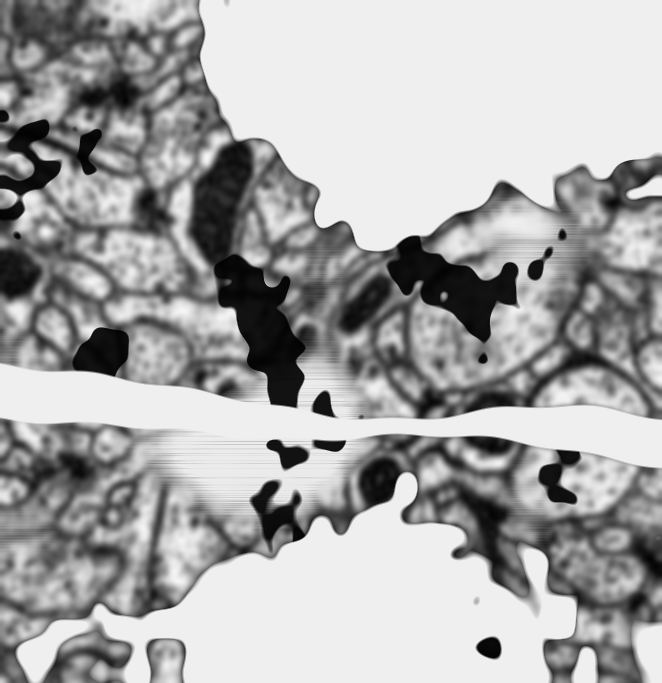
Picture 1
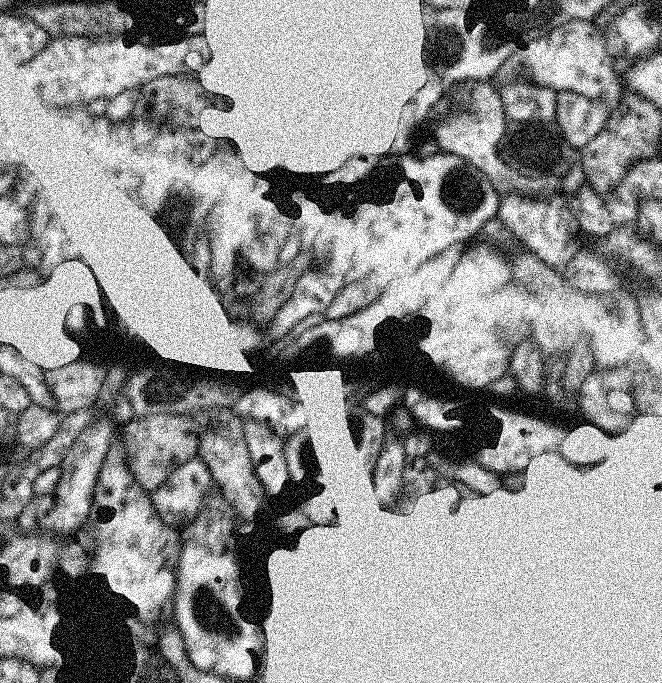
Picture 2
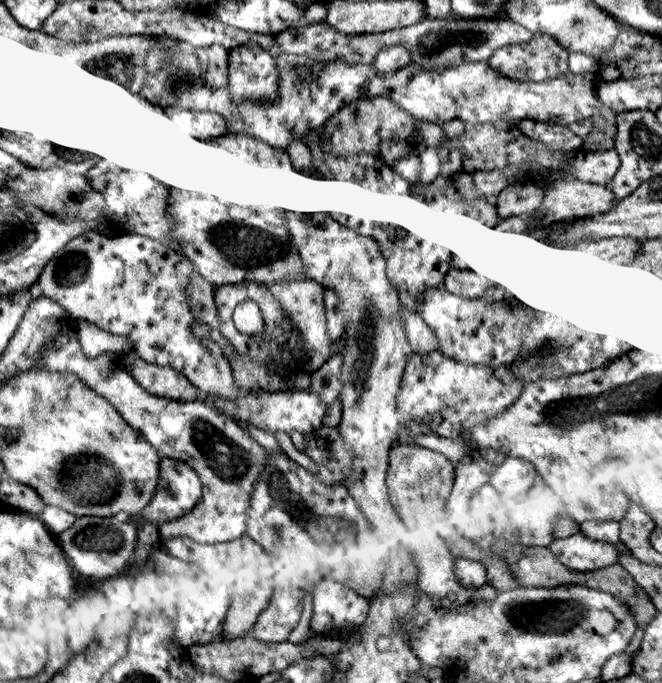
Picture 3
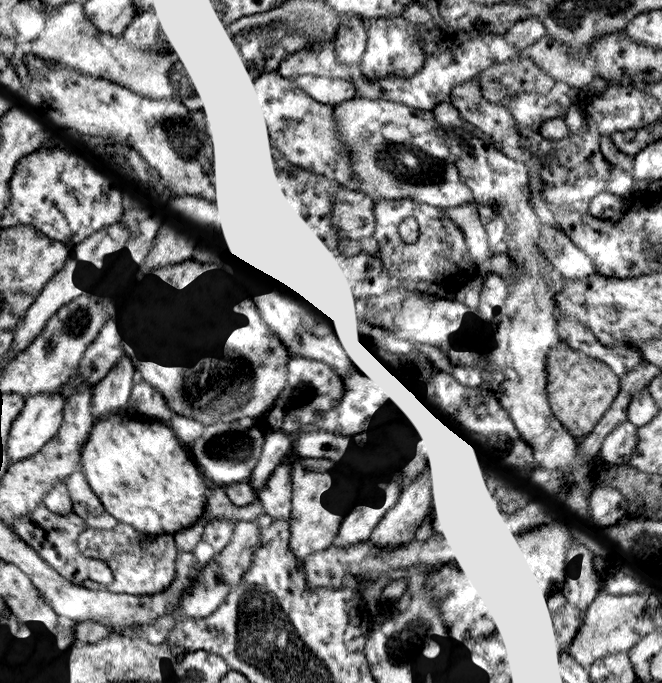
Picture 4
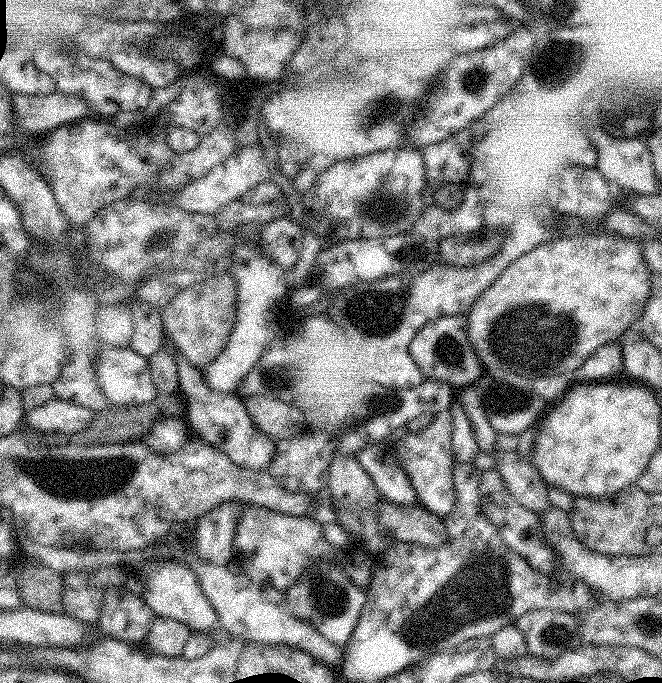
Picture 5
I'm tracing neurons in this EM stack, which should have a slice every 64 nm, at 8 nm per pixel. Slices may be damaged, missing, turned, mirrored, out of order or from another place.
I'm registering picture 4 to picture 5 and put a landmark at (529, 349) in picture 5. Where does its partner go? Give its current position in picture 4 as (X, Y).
(212, 393)

